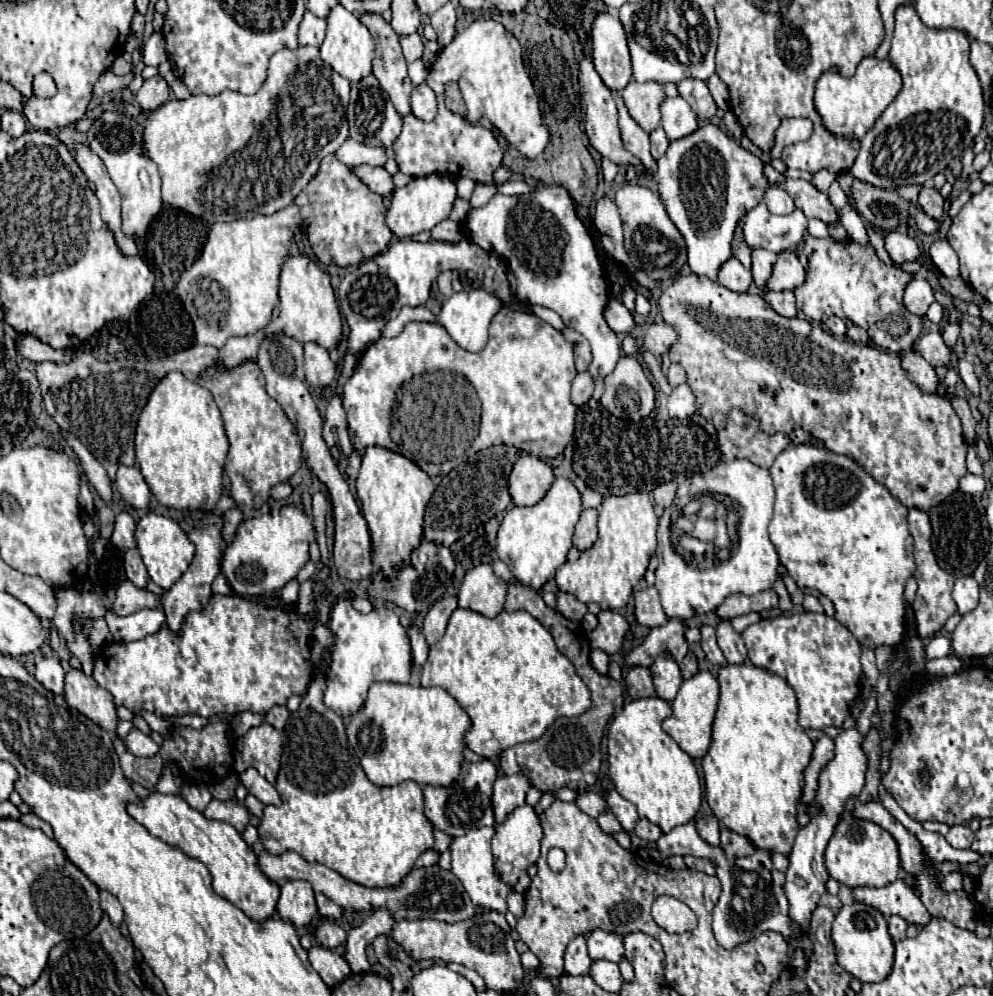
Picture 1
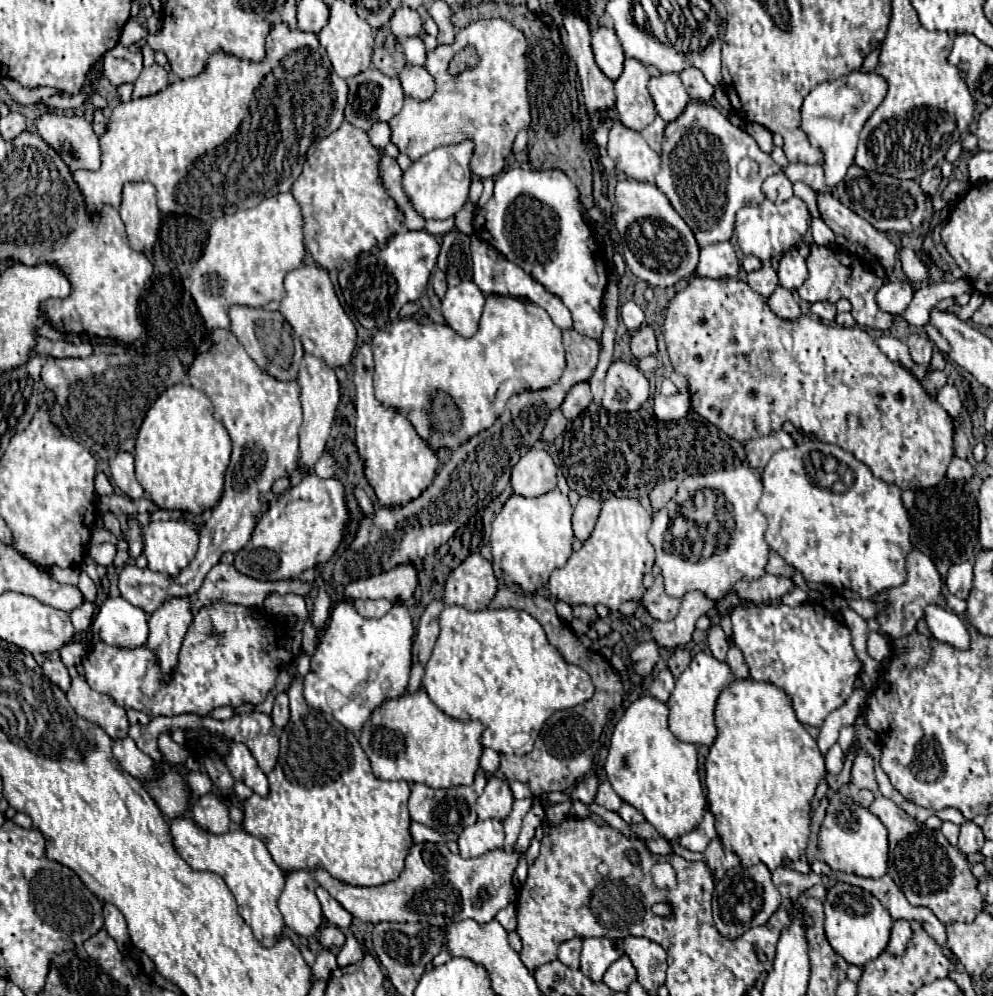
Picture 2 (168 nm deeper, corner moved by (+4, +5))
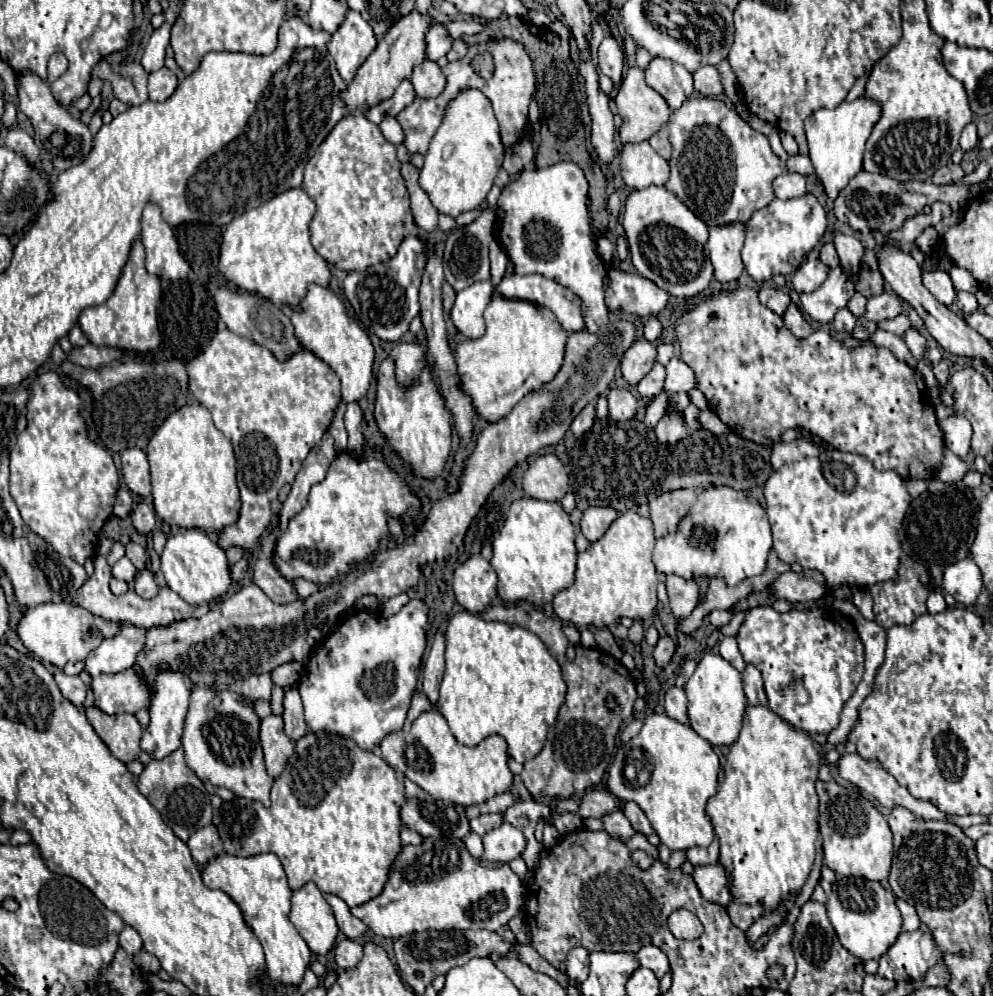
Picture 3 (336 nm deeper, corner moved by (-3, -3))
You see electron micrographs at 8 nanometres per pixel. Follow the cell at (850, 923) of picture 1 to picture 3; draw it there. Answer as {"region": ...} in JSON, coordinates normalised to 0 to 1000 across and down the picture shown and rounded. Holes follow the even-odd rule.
{"region":[[[868,884],[864,886],[848,886],[832,906],[836,926],[850,948],[854,956],[864,960],[866,964],[884,964],[904,942],[908,922],[906,914],[902,912],[902,900],[894,892],[890,892],[886,886],[880,884]]]}

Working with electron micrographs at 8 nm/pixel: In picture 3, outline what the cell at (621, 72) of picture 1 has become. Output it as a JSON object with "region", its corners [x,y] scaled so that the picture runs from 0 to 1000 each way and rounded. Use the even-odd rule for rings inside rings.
{"region":[[[610,36],[602,48],[602,68],[612,76],[620,86],[626,82],[628,70],[628,52],[616,36]]]}

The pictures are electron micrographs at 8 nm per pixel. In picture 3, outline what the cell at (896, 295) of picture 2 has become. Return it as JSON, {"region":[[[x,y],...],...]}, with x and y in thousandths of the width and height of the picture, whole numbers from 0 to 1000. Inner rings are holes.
{"region":[[[888,293],[886,297],[878,297],[872,305],[872,311],[870,311],[870,319],[874,323],[894,321],[904,315],[906,315],[906,301],[894,293]]]}

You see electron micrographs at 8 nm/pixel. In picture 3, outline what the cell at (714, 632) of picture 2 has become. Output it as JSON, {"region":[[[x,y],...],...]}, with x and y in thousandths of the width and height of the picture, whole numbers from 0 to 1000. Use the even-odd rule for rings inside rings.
{"region":[[[729,639],[723,651],[725,651],[725,659],[727,659],[729,663],[733,663],[741,673],[747,675],[747,673],[751,671],[751,665],[749,665],[745,653],[743,653],[743,645],[741,645],[739,639]]]}

